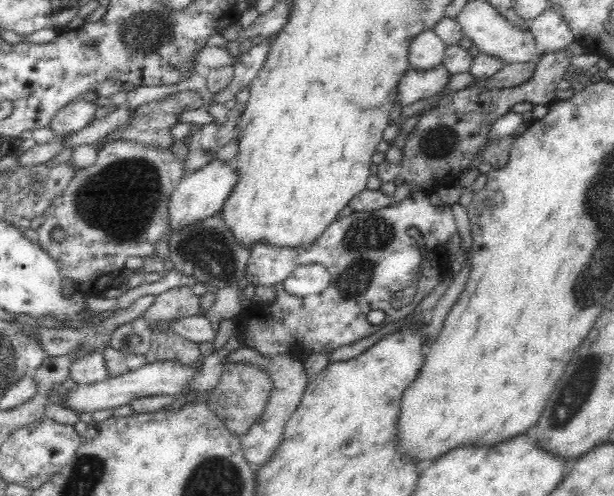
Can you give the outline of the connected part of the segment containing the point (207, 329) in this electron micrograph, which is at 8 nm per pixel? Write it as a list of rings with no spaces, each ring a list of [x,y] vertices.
[[[206,314],[192,315],[182,318],[173,318],[170,322],[156,322],[149,326],[150,335],[174,333],[182,338],[201,343],[213,342],[216,333],[213,332],[211,321]]]

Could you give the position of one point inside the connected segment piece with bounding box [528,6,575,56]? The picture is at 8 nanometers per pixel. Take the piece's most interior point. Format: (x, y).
(551, 32)

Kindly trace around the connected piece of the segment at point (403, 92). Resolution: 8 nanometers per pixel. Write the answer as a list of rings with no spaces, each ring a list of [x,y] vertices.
[[[442,64],[427,70],[406,70],[398,81],[395,102],[404,108],[412,102],[434,96],[444,88],[449,76],[450,73]]]

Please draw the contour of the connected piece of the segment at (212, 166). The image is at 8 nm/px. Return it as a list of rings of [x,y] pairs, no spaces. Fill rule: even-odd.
[[[217,156],[212,157],[211,161],[198,170],[186,171],[172,192],[172,198],[168,204],[168,211],[170,211],[169,232],[171,234],[180,232],[188,223],[220,213],[224,202],[236,188],[236,184],[238,184],[236,166],[233,162],[221,160]]]

